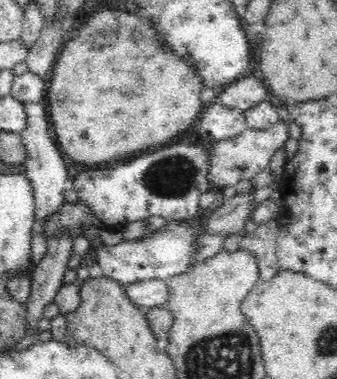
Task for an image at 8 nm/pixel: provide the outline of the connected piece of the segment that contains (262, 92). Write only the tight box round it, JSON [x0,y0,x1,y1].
[217,76,271,113]

